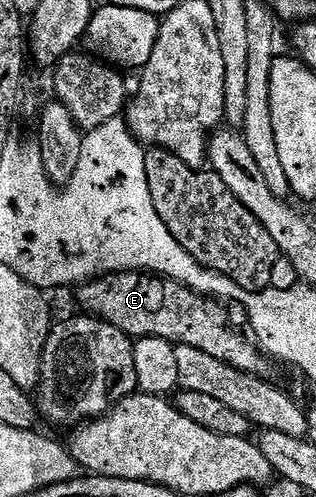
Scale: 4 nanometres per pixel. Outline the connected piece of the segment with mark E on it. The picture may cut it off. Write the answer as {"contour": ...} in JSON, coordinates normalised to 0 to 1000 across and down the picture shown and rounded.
{"contour":[[[342,547],[247,573],[250,612],[266,630],[354,652],[427,684],[522,680],[547,694],[611,696],[687,728],[712,728],[750,744],[816,757],[823,765],[867,767],[873,734],[826,706],[804,682],[766,676],[718,646],[703,610],[633,596],[582,571],[525,555],[472,547]]]}

